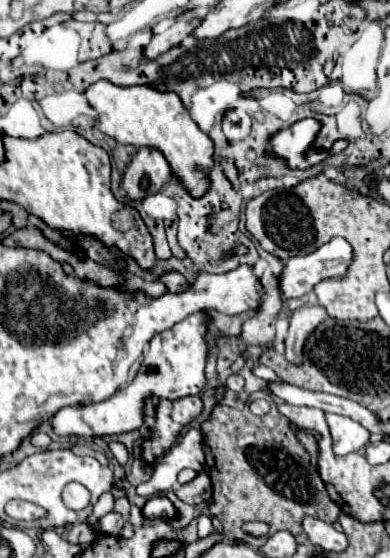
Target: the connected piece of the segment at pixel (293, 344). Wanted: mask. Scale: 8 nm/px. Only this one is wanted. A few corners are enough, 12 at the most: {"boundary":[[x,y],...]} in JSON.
{"boundary":[[320,305],[292,313],[286,359],[300,365],[306,339],[328,315]]}

